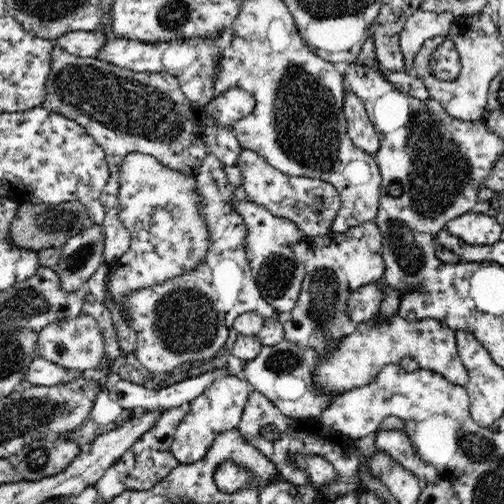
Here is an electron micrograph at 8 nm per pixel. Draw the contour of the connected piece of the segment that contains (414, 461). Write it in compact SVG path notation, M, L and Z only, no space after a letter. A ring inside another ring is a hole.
M378 428L375 434L377 450L384 451L396 459L402 468L416 475L422 484L437 481L441 477L435 466L424 462L416 454L408 433L404 429L389 431Z

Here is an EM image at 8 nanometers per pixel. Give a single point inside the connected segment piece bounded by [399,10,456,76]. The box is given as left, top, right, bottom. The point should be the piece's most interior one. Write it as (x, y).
(418, 28)

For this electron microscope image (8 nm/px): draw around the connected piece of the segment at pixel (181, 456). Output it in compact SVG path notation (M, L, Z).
M228 375L214 380L198 398L189 402L189 414L180 422L170 446L176 460L180 464L198 462L204 458L220 433L238 429L248 396L248 381L242 376Z

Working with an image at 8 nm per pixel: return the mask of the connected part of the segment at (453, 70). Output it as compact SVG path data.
M444 39L430 58L432 75L442 81L453 81L461 73L461 58L452 39Z

